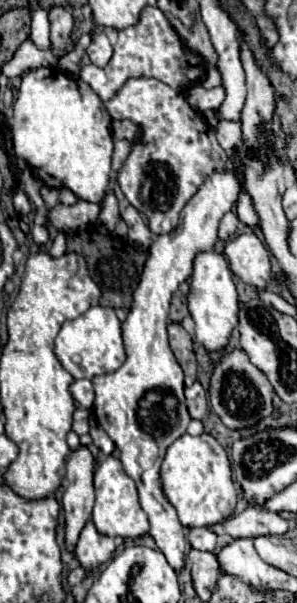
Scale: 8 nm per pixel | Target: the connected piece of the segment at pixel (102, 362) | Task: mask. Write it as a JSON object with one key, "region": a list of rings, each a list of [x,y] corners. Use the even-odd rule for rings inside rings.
{"region":[[[91,306],[79,318],[65,322],[55,338],[55,354],[63,368],[77,380],[91,380],[95,376],[115,372],[127,358],[121,336],[121,322],[115,310],[111,306]]]}

